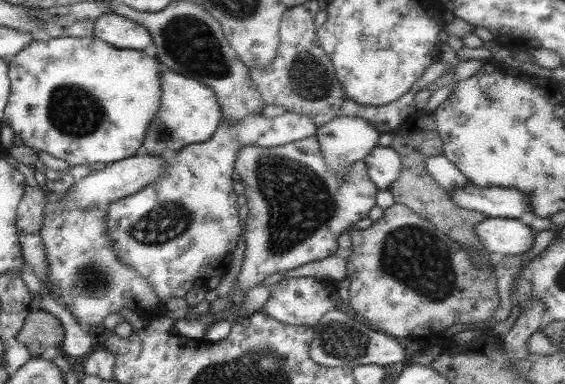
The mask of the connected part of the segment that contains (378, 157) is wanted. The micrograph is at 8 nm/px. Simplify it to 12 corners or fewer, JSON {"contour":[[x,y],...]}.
{"contour":[[375,147],[365,159],[377,189],[399,177],[401,159],[391,147]]}

